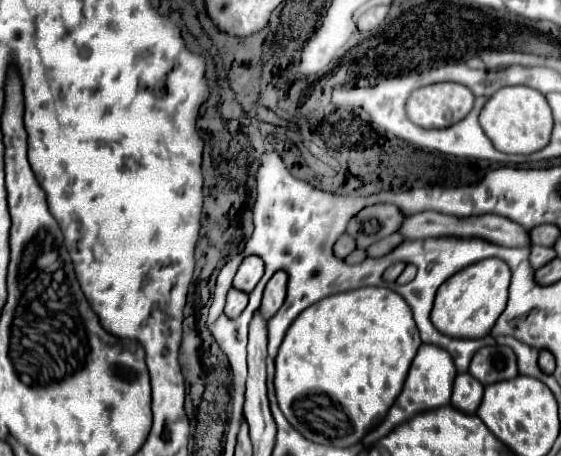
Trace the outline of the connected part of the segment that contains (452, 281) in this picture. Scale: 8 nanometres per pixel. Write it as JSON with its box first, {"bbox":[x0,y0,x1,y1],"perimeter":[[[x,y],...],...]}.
{"bbox":[431,258,511,338],"perimeter":[[[485,258],[461,272],[453,274],[439,290],[431,310],[433,326],[453,338],[483,338],[491,332],[507,304],[507,288],[511,280],[509,266],[499,258]]]}

